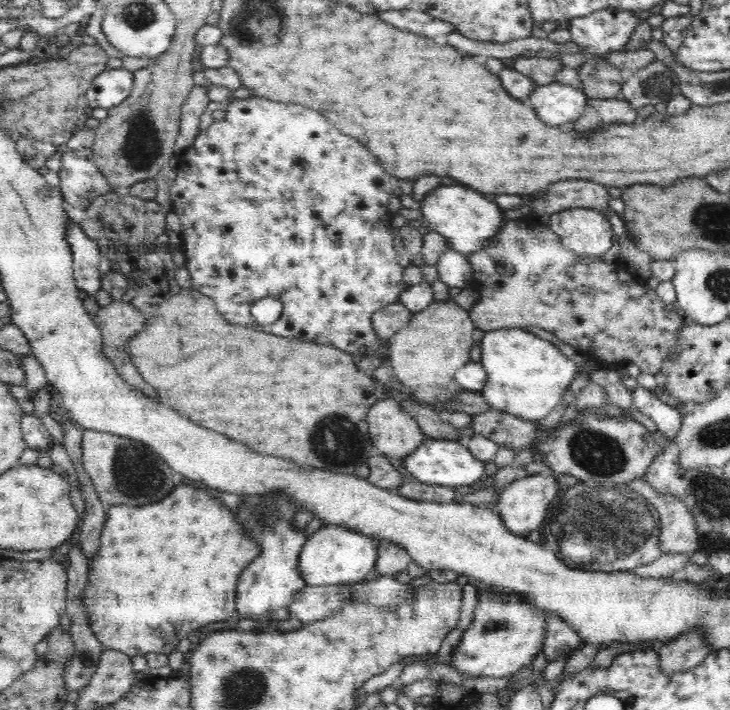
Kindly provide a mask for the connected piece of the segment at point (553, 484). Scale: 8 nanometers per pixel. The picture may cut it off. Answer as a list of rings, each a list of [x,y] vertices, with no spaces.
[[[527,475],[521,479],[512,480],[500,492],[499,499],[495,502],[498,505],[500,518],[506,528],[512,534],[527,535],[534,530],[541,530],[546,522],[548,506],[554,500],[558,490],[557,475],[554,478],[544,477],[543,475]]]

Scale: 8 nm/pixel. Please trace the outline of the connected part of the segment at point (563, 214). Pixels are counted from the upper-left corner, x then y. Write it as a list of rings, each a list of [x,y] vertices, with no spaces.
[[[578,207],[560,210],[552,214],[550,218],[550,229],[560,236],[560,241],[566,249],[570,249],[578,256],[595,256],[599,258],[612,246],[614,232],[609,219],[603,212],[596,209]]]

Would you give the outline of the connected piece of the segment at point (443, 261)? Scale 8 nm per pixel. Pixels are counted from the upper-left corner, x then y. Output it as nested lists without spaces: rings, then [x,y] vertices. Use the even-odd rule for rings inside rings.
[[[450,248],[440,256],[435,264],[438,278],[449,287],[463,289],[472,285],[473,272],[467,255]]]

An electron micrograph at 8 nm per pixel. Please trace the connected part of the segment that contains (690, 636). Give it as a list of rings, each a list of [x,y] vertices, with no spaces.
[[[693,632],[676,636],[668,644],[657,648],[660,667],[666,673],[684,672],[702,664],[710,650],[707,638]]]

